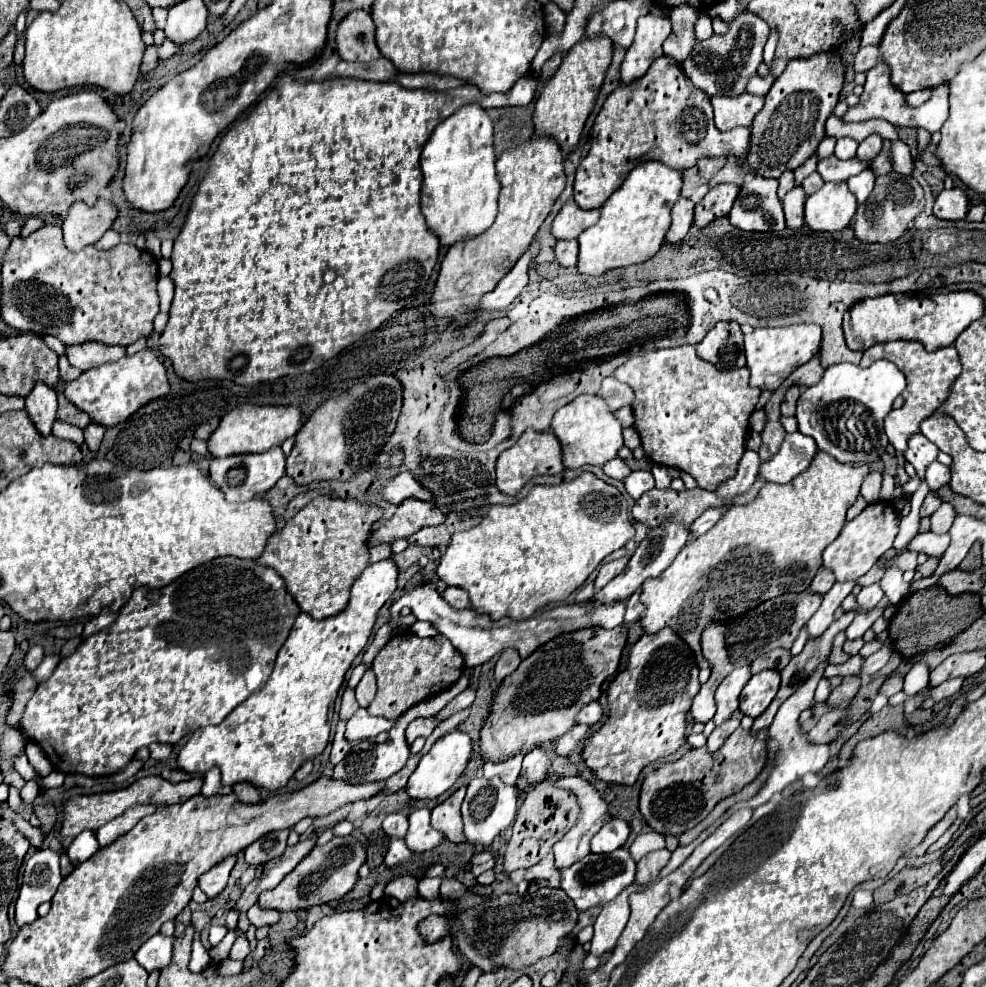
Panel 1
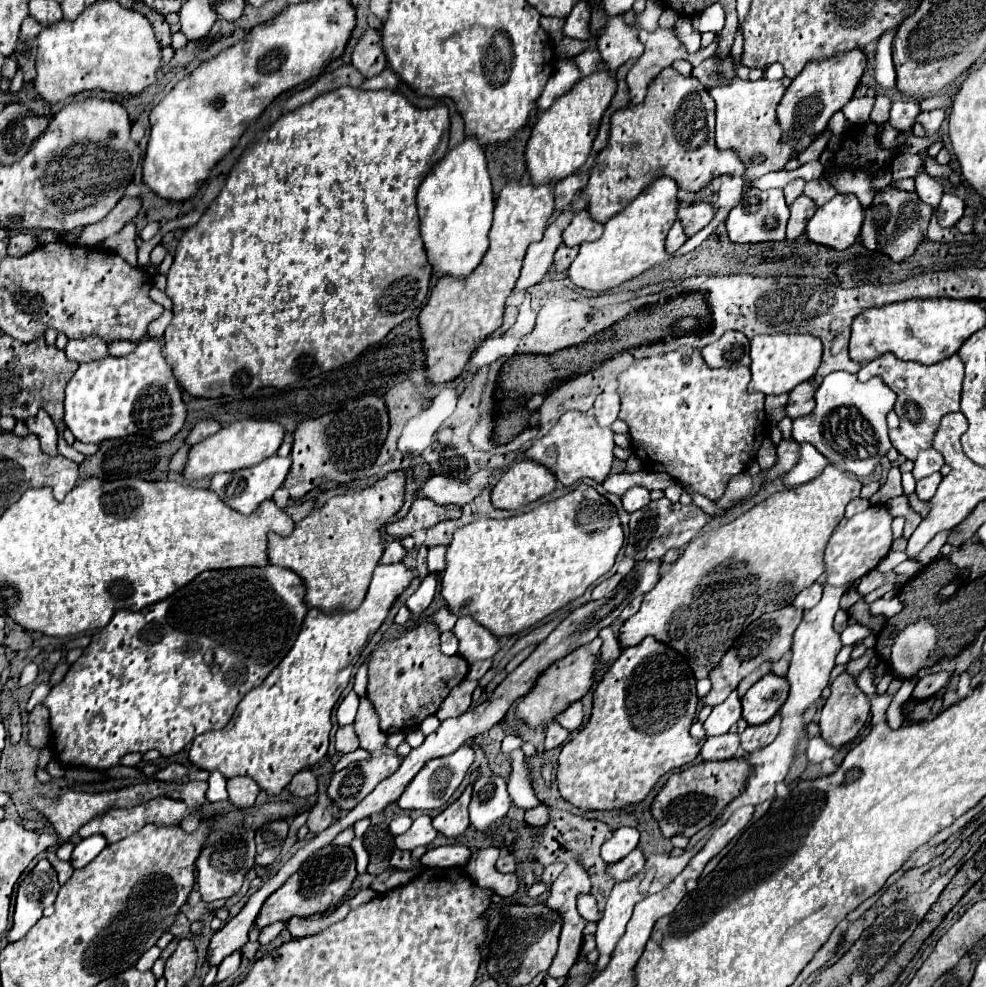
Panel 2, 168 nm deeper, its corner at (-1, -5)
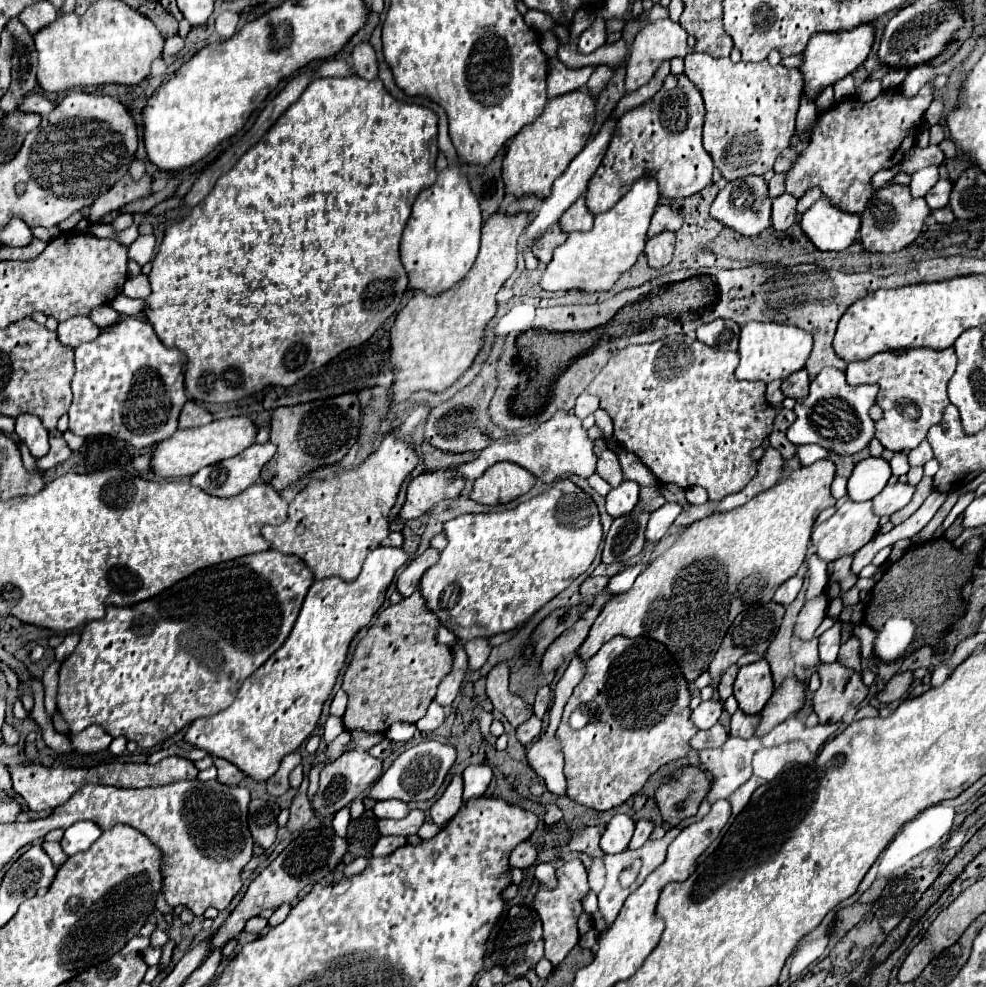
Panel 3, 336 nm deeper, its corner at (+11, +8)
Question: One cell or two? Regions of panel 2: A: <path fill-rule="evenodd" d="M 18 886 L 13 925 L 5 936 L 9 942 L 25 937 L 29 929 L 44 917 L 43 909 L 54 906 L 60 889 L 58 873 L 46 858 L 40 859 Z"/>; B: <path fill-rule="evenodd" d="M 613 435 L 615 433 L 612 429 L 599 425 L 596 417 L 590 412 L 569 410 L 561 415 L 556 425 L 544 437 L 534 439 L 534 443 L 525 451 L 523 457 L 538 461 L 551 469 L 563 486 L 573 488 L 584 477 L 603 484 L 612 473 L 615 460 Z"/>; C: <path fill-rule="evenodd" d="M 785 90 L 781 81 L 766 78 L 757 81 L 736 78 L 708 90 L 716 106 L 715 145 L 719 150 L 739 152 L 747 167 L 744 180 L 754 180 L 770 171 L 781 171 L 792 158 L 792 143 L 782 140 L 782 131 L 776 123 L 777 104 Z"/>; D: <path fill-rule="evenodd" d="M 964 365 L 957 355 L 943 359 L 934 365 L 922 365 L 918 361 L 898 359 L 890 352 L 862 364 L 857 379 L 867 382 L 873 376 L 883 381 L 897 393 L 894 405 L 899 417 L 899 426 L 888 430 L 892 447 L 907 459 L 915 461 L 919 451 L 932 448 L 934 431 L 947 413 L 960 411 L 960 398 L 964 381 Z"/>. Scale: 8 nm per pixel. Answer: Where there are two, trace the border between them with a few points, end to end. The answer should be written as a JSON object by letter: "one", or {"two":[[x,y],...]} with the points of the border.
{"A":"one","B":"one","C":"one","D":"one"}

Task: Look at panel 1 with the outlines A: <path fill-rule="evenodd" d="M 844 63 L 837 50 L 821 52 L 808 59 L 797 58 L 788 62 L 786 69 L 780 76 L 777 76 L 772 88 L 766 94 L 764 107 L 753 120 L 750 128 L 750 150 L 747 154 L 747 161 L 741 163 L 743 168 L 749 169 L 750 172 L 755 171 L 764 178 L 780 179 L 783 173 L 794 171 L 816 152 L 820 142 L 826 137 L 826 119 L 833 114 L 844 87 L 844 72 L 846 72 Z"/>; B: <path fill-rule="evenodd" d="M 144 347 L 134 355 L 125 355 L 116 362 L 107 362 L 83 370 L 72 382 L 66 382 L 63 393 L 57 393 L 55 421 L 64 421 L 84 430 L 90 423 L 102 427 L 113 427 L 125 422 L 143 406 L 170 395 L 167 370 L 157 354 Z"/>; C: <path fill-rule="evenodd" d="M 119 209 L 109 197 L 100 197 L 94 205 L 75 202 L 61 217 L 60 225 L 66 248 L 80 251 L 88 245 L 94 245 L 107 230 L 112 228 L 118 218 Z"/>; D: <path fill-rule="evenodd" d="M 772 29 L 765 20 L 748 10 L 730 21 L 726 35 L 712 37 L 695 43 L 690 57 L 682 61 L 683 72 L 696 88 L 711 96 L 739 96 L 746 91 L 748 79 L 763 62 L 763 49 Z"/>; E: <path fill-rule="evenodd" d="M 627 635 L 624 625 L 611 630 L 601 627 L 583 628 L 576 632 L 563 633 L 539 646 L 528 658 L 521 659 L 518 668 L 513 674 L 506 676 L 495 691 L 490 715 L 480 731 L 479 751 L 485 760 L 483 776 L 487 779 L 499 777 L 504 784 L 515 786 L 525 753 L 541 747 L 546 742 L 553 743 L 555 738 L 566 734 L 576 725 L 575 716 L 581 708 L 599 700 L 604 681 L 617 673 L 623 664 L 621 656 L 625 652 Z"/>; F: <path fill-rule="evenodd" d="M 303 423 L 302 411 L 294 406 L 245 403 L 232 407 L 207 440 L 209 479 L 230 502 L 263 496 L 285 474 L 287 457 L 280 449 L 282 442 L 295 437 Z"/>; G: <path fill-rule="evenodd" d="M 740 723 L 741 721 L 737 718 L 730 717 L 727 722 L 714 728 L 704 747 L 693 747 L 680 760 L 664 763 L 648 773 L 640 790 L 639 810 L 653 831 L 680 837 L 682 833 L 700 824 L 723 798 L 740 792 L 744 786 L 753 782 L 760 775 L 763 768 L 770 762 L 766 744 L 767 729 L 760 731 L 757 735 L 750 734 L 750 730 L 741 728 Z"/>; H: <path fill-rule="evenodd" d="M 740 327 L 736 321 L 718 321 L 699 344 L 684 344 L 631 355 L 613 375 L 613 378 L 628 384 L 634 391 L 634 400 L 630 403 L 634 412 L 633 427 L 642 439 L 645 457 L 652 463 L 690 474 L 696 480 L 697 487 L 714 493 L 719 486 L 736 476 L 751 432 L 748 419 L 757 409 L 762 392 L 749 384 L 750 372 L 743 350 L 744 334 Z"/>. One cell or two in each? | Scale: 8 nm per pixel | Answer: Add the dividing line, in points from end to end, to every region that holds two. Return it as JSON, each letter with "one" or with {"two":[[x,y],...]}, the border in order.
{"A":"one","B":{"two":[[63,392],[63,395],[73,405],[88,416],[90,422]]},"C":"one","D":"one","E":{"two":[[525,752],[523,750],[520,751],[499,761],[485,761]]},"F":{"two":[[279,446],[274,445],[260,452],[209,458]]},"G":{"two":[[739,727],[717,750],[712,752],[706,745]]},"H":{"two":[[695,345],[696,352],[703,359],[720,369],[746,367]]}}

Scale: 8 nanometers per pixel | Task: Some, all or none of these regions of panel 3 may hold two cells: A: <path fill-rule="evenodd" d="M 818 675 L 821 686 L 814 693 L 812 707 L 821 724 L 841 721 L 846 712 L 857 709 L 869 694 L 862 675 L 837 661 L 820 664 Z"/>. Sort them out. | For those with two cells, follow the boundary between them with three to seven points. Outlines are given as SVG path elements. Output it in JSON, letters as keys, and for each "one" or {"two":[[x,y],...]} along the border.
{"A":"one"}

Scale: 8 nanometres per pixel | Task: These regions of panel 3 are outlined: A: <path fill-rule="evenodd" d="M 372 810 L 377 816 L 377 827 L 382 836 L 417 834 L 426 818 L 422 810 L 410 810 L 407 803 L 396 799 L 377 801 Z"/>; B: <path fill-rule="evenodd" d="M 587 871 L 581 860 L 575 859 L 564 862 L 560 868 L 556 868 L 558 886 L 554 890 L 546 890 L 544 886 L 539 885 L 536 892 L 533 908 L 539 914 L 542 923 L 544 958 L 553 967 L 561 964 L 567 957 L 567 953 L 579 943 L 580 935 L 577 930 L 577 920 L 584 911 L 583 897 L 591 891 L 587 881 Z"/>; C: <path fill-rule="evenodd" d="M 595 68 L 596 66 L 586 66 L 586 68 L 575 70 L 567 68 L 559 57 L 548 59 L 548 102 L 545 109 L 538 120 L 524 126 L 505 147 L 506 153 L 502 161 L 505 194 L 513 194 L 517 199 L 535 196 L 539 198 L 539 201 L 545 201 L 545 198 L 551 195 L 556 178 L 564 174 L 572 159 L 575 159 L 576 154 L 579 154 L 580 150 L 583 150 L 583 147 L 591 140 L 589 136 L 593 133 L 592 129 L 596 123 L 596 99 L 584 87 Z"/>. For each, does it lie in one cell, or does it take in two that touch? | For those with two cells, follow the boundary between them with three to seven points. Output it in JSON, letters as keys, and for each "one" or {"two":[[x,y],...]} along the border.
{"A":{"two":[[410,810],[401,819],[378,819]]},"B":"one","C":{"two":[[583,89],[575,89],[548,99]]}}

